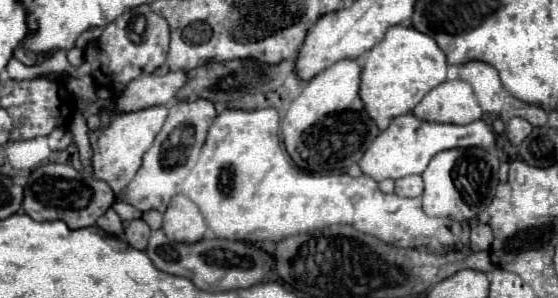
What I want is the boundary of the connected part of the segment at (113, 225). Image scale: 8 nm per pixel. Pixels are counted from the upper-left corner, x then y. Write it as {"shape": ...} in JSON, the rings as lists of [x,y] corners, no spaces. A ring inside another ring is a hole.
{"shape":[[[110,208],[104,216],[100,216],[100,218],[98,218],[98,222],[96,222],[96,226],[98,226],[98,228],[102,228],[104,232],[112,234],[112,236],[120,236],[120,234],[124,232],[122,220],[120,220],[120,216],[118,216],[118,212],[116,212],[114,208]]]}

